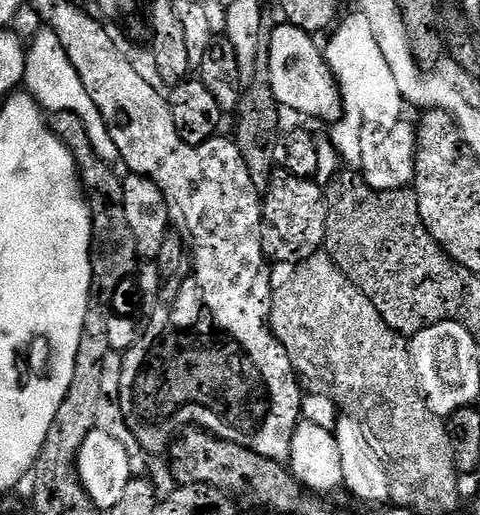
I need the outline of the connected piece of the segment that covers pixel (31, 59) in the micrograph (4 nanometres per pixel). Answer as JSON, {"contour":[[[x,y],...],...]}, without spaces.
{"contour":[[[42,29],[42,32],[35,37],[34,44],[29,44],[26,52],[24,87],[30,98],[38,102],[43,112],[67,111],[68,113],[76,113],[76,117],[80,117],[80,121],[84,121],[84,129],[88,129],[92,149],[96,149],[99,157],[111,165],[119,162],[116,145],[106,131],[106,122],[100,117],[96,105],[88,97],[72,61],[68,61],[64,49],[60,45],[60,37],[56,37],[54,31]]]}

